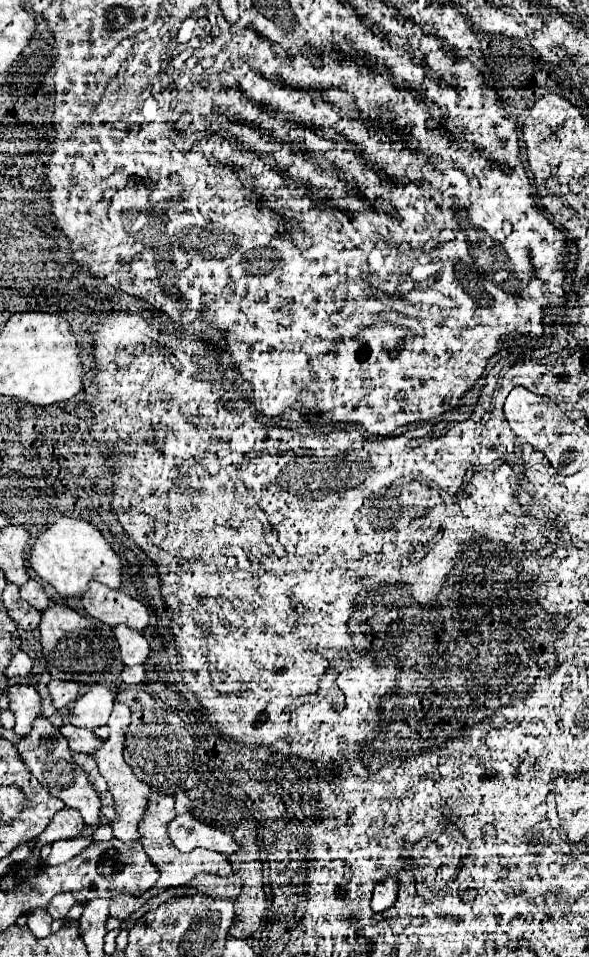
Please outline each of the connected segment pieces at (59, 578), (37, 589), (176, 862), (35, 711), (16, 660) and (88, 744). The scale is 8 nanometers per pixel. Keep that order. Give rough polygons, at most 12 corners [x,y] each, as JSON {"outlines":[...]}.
{"outlines":[[[61,517],[29,557],[63,597],[95,579],[123,583],[123,563],[101,531]],[[27,581],[21,587],[25,599],[37,611],[45,611],[51,599],[37,581]],[[151,795],[141,845],[161,871],[158,888],[187,887],[199,873],[229,877],[229,855],[175,849],[171,795]],[[11,685],[7,695],[17,735],[25,737],[41,715],[41,697],[31,685]],[[17,651],[5,669],[5,677],[27,677],[33,661]],[[63,725],[61,735],[77,753],[95,753],[103,739],[89,729]]]}

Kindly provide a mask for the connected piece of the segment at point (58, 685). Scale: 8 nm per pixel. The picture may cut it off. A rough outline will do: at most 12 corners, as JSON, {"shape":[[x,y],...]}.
{"shape":[[51,681],[53,705],[63,709],[79,697],[75,681]]}

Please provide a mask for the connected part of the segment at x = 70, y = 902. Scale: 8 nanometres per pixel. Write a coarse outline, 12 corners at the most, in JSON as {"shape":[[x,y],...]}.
{"shape":[[59,893],[47,911],[53,919],[65,919],[75,897],[71,893]]}

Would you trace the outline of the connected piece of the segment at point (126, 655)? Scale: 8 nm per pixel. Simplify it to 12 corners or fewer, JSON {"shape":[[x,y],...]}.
{"shape":[[117,625],[115,637],[125,665],[147,661],[143,633]]}

